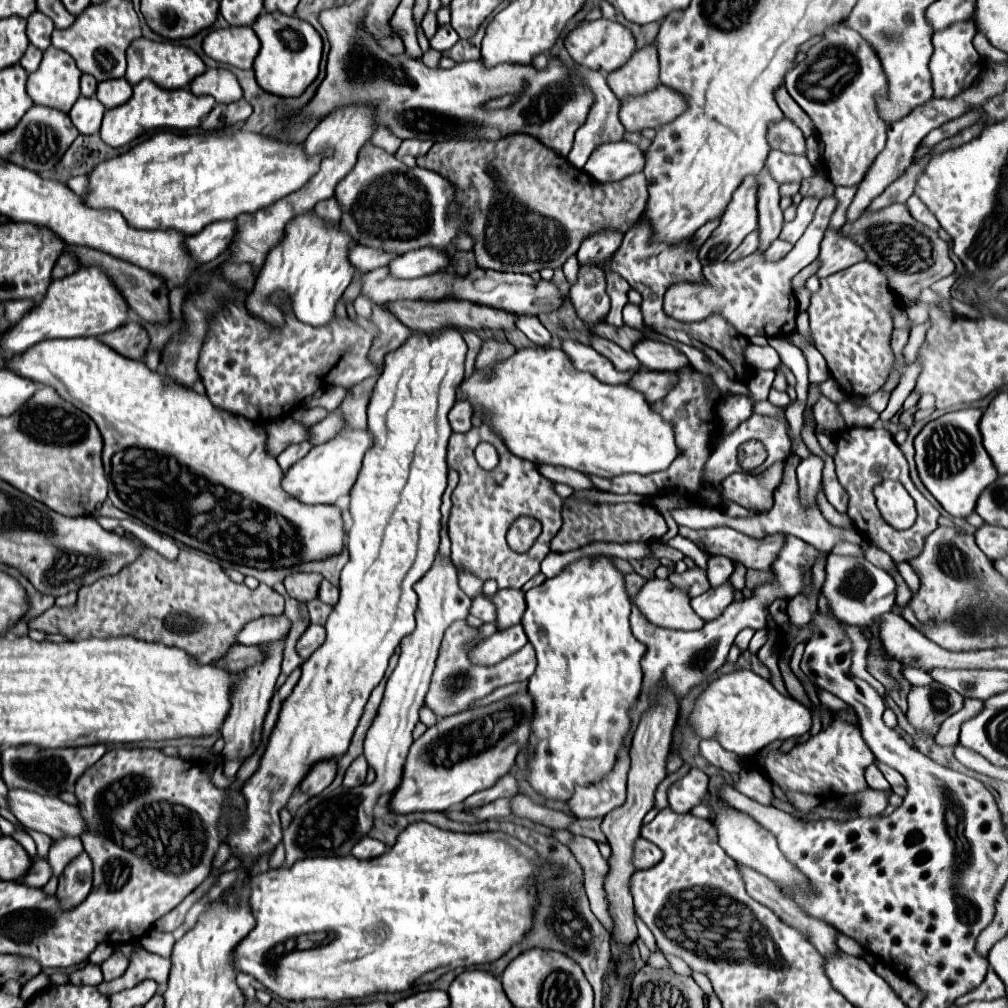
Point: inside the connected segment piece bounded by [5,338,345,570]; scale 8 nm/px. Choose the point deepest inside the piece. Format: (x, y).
(173, 460)

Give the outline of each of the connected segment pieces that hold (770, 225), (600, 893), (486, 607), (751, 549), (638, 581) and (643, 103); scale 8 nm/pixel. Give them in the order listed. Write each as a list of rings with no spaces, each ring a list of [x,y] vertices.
[[[763,168],[757,174],[759,182],[759,252],[767,250],[771,240],[779,238],[783,226],[783,212],[779,208],[779,184]]]
[[[573,836],[573,840],[569,842],[569,850],[577,858],[577,862],[583,866],[585,890],[587,890],[593,914],[603,922],[607,930],[611,930],[613,922],[607,912],[607,898],[603,890],[603,880],[607,876],[607,862],[603,860],[597,844],[585,836]]]
[[[475,598],[473,606],[471,606],[471,614],[481,618],[483,622],[495,622],[495,604],[491,604],[489,598]]]
[[[679,526],[679,534],[689,538],[709,556],[721,554],[731,558],[733,562],[739,560],[747,568],[755,568],[755,570],[771,568],[771,560],[775,560],[775,552],[783,548],[783,536],[785,536],[785,534],[773,534],[763,540],[755,540],[727,526],[719,526],[711,530],[691,530]]]
[[[627,574],[625,576],[625,584],[627,584],[627,592],[629,592],[629,596],[635,596],[635,592],[639,592],[639,588],[643,588],[643,582],[647,582],[643,576],[639,576],[639,574]]]
[[[659,84],[655,90],[621,100],[619,120],[627,132],[641,132],[645,128],[659,128],[667,120],[675,120],[685,108],[683,96]]]

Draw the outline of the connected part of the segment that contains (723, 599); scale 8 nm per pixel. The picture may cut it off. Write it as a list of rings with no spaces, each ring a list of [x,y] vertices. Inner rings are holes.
[[[727,580],[725,584],[711,588],[705,594],[693,598],[691,606],[703,620],[709,622],[709,620],[715,620],[733,602],[733,594],[735,594],[735,588],[731,580]]]

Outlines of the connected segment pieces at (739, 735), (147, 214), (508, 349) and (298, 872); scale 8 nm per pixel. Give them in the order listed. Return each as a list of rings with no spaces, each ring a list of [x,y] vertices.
[[[735,670],[709,684],[691,714],[691,728],[701,740],[717,740],[739,758],[753,758],[775,740],[799,738],[811,730],[811,710],[791,696],[779,694],[769,680],[751,670]]]
[[[233,130],[231,134],[187,134],[159,132],[149,140],[133,146],[129,152],[101,162],[89,174],[89,192],[85,202],[95,208],[111,208],[123,214],[129,226],[143,230],[177,230],[185,236],[199,234],[207,224],[217,220],[233,220],[239,214],[251,214],[263,206],[269,206],[287,194],[299,190],[319,170],[323,156],[331,156],[331,150],[315,156],[307,156],[303,144],[281,142],[263,134]]]
[[[487,340],[487,342],[483,342],[475,368],[487,368],[487,364],[495,364],[495,360],[507,360],[507,356],[511,356],[511,354],[515,354],[515,346],[511,342]]]
[[[415,822],[409,824],[397,838],[395,846],[387,850],[379,858],[371,860],[359,860],[355,856],[345,858],[305,858],[295,862],[291,868],[277,868],[267,870],[265,874],[253,876],[247,886],[241,886],[235,892],[235,896],[243,896],[243,900],[251,902],[253,916],[257,920],[255,930],[247,938],[241,940],[241,944],[235,948],[235,968],[255,976],[269,992],[275,992],[277,996],[293,1002],[303,1000],[319,1000],[327,998],[331,1002],[339,1000],[353,1000],[353,998],[365,998],[373,994],[393,994],[393,992],[407,992],[415,982],[423,982],[423,976],[437,970],[437,968],[463,968],[463,966],[475,966],[485,962],[495,962],[505,952],[511,950],[511,946],[519,944],[523,936],[527,934],[527,928],[531,928],[531,908],[535,908],[535,888],[527,884],[529,880],[535,880],[535,872],[539,872],[539,854],[517,840],[515,836],[509,836],[505,832],[475,832],[475,834],[463,834],[463,832],[449,832],[439,830],[427,822]]]

